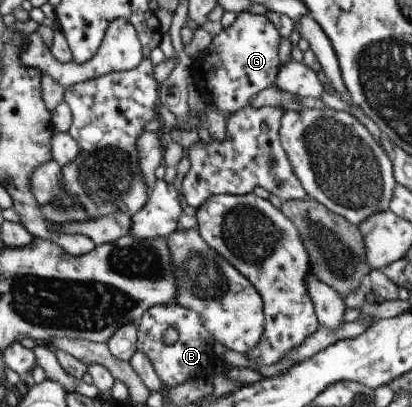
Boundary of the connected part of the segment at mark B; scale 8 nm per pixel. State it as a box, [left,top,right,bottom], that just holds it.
[135,303,220,388]

